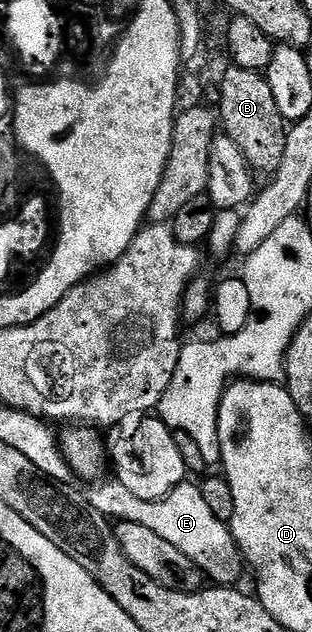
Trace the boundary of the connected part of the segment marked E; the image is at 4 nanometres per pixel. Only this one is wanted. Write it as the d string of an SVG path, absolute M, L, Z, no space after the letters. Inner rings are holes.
M111 478L108 484L99 482L89 492L89 503L105 517L114 518L119 522L140 524L153 530L169 546L177 546L185 558L189 558L203 571L208 581L219 586L235 586L245 572L245 561L235 543L235 536L230 530L228 521L217 518L208 504L202 487L198 483L184 482L179 484L162 500L143 501L135 497L122 485L121 481Z

